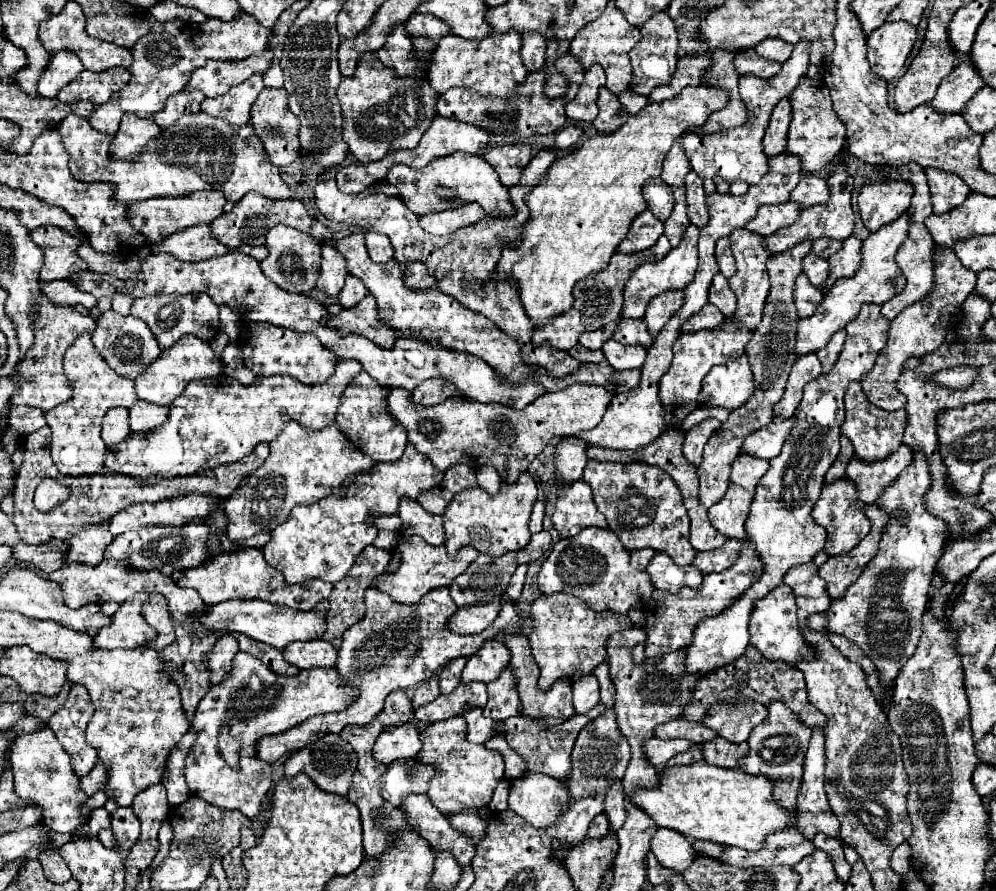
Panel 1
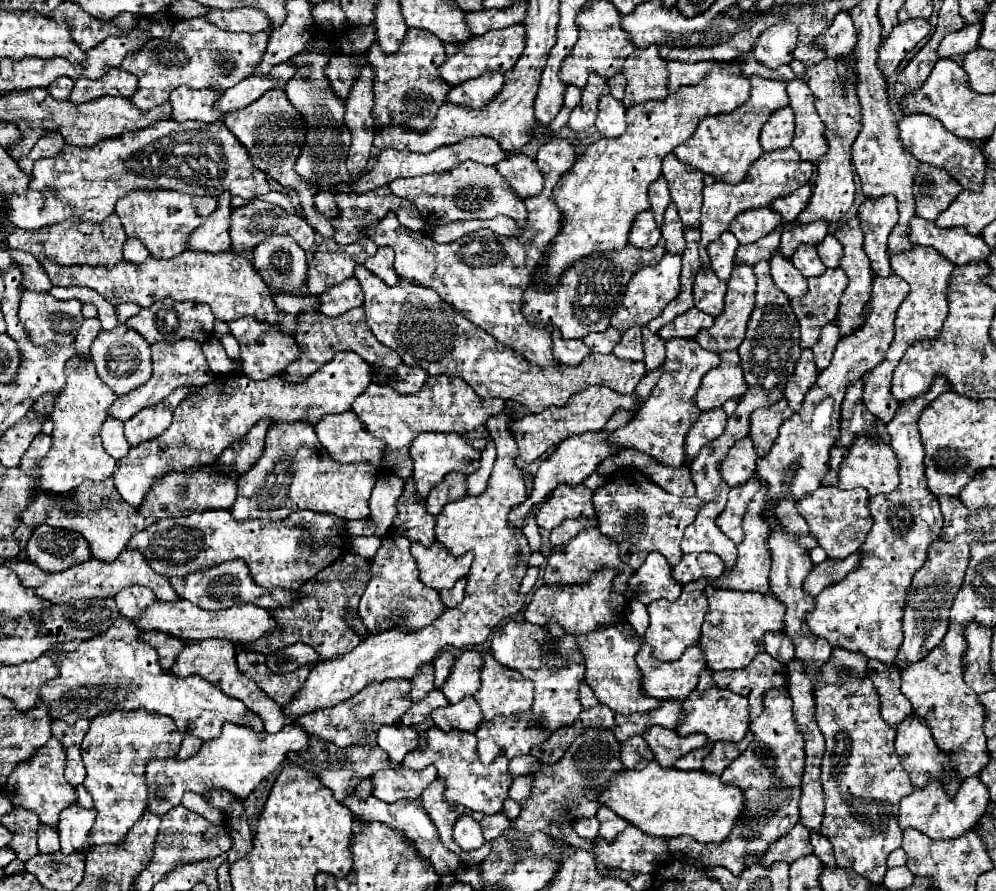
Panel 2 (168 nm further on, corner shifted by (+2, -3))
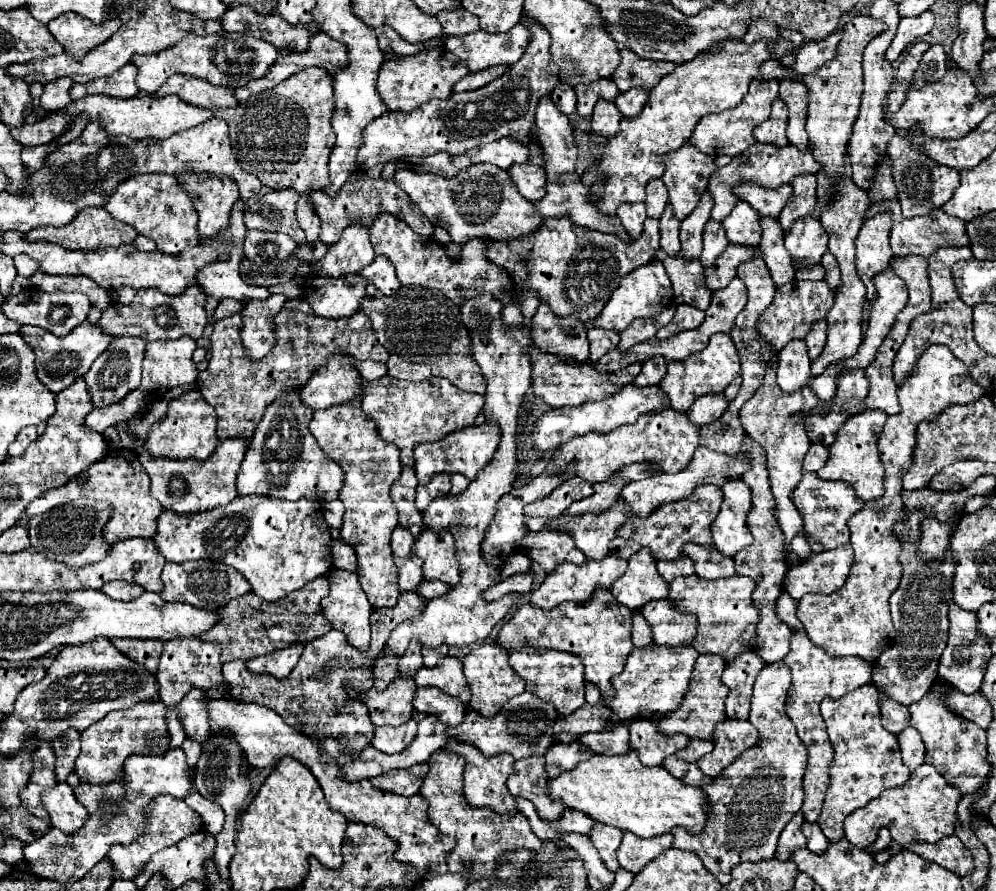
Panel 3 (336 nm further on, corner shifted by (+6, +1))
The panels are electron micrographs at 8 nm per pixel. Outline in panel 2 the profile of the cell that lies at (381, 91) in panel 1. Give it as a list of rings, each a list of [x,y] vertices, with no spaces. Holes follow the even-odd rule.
[[[409,29],[399,51],[385,55],[383,49],[373,43],[367,51],[371,55],[371,67],[375,71],[375,121],[383,125],[383,121],[395,121],[403,125],[411,125],[411,119],[417,119],[415,129],[427,129],[427,121],[435,117],[439,105],[445,103],[451,85],[441,79],[439,67],[445,63],[443,43],[433,33],[423,33],[421,29]]]

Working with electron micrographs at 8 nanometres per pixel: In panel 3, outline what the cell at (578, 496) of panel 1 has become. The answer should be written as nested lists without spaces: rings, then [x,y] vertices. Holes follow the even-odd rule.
[[[573,477],[559,485],[549,497],[537,499],[529,505],[525,505],[527,517],[543,517],[545,521],[551,521],[551,517],[559,517],[571,503],[581,501],[593,493],[593,485],[589,481],[583,481],[579,477]]]

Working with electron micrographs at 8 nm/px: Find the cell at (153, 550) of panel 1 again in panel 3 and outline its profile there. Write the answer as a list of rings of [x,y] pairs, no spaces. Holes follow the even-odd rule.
[[[257,495],[237,497],[225,507],[207,509],[207,513],[193,513],[191,517],[163,511],[153,537],[153,543],[165,561],[223,561],[235,567],[251,583],[253,593],[265,601],[277,601],[327,573],[333,567],[331,541],[331,529],[319,503],[309,499],[277,501]]]

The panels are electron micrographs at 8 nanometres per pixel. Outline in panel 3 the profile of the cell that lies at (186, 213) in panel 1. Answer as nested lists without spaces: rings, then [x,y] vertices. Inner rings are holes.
[[[131,175],[125,179],[105,203],[105,209],[119,221],[133,225],[139,235],[155,241],[157,249],[169,255],[177,255],[183,249],[201,241],[197,233],[197,213],[189,193],[171,175]]]

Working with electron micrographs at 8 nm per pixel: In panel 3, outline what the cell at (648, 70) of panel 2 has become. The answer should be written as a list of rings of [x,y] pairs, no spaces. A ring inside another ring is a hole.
[[[633,87],[633,89],[625,91],[625,93],[619,93],[619,97],[615,99],[615,105],[617,105],[617,109],[623,115],[633,117],[633,115],[637,115],[643,109],[643,105],[647,103],[647,99],[649,99],[649,89]]]

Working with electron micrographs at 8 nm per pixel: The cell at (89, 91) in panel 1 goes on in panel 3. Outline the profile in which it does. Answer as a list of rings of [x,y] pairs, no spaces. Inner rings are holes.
[[[127,63],[111,77],[101,77],[101,79],[83,83],[83,85],[75,83],[69,93],[71,93],[73,101],[81,99],[85,95],[91,95],[91,93],[103,93],[103,95],[111,95],[111,97],[129,99],[139,93],[139,89],[135,85],[135,75],[137,75],[137,67],[133,63]]]

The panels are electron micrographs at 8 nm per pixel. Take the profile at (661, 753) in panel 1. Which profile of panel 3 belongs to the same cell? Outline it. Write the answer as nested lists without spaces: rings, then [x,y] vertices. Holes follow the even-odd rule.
[[[623,725],[605,729],[605,731],[585,733],[583,737],[579,737],[579,741],[587,745],[593,753],[601,753],[601,755],[621,755],[631,751],[629,731]]]

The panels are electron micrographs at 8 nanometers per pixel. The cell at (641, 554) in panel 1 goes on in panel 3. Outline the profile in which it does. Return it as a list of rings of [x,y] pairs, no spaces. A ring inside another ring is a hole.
[[[615,537],[615,539],[611,541],[611,545],[609,545],[609,555],[621,557],[621,559],[631,559],[639,549],[641,549],[641,545],[639,545],[639,543]]]

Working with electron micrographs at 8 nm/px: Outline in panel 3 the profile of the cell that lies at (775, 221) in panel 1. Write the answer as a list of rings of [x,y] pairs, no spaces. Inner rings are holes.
[[[739,201],[729,217],[723,221],[723,229],[731,243],[759,245],[761,241],[761,215],[747,201]]]

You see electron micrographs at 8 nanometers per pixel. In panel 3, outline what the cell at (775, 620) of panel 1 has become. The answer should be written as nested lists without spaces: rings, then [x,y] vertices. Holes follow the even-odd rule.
[[[697,575],[677,577],[671,581],[671,601],[679,605],[679,611],[689,611],[697,615],[697,637],[693,647],[699,653],[715,653],[723,657],[723,661],[733,661],[739,653],[747,651],[755,645],[755,627],[759,623],[759,609],[755,607],[753,595],[755,583],[749,577],[733,575],[719,581],[707,581]],[[689,585],[689,587],[687,587]]]

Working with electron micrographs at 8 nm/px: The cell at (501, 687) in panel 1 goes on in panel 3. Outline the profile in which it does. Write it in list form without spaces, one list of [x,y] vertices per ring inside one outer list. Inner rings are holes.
[[[485,643],[485,645],[473,647],[463,657],[463,671],[465,671],[467,683],[471,687],[469,707],[483,713],[483,717],[495,717],[495,713],[499,713],[499,709],[511,697],[525,693],[525,687],[527,687],[527,685],[523,685],[523,677],[519,677],[515,673],[515,669],[511,669],[511,665],[507,661],[507,651],[503,647],[499,647],[497,643]]]

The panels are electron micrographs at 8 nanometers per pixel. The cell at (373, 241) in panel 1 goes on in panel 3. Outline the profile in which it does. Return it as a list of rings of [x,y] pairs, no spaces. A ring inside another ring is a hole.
[[[375,257],[373,263],[369,263],[365,269],[361,269],[361,275],[365,279],[369,279],[383,295],[393,295],[401,283],[395,277],[395,269],[391,265],[391,261],[387,261],[387,257]]]

